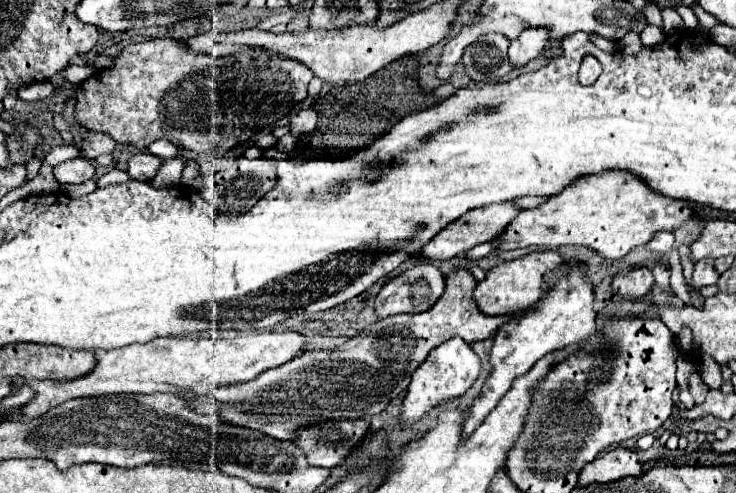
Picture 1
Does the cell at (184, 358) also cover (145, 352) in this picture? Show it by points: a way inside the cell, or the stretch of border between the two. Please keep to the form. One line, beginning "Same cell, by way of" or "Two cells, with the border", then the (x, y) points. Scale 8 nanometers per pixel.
Same cell, by way of (165, 355)

